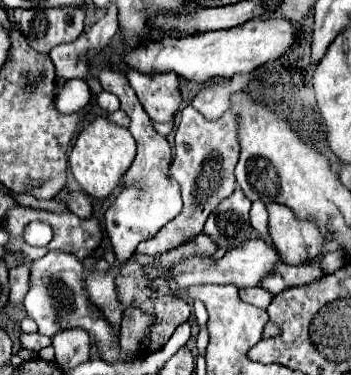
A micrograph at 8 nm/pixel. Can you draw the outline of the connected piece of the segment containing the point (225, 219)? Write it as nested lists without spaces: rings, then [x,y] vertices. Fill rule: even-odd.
[[[235,187],[235,191],[211,211],[203,231],[209,237],[213,237],[213,241],[217,241],[219,247],[229,251],[235,245],[247,241],[251,233],[249,209],[251,209],[251,201],[243,195],[239,187]]]

